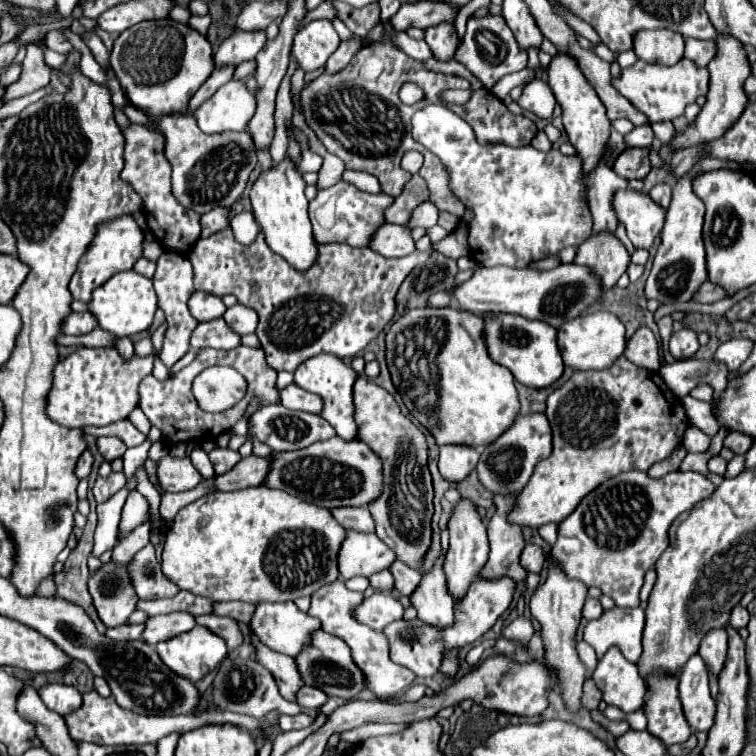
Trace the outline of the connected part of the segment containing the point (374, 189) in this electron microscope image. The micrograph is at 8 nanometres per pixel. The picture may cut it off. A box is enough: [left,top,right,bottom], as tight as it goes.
[342,170,380,194]

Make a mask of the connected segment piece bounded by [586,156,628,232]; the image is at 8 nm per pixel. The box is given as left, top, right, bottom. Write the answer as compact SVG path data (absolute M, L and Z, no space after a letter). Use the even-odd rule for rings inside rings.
M602 156L596 168L592 168L592 172L586 176L586 188L588 188L588 204L594 216L594 232L602 230L614 232L618 220L616 212L612 212L612 192L628 188L628 180L620 178L608 164L608 158Z

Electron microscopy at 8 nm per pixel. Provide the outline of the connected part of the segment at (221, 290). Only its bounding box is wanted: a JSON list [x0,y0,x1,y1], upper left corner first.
[188,230,434,372]

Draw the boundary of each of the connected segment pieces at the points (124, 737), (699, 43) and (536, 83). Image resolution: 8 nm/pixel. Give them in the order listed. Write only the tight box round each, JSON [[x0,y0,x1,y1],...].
[[64,692,282,746],[684,40,716,66],[518,78,557,118]]

